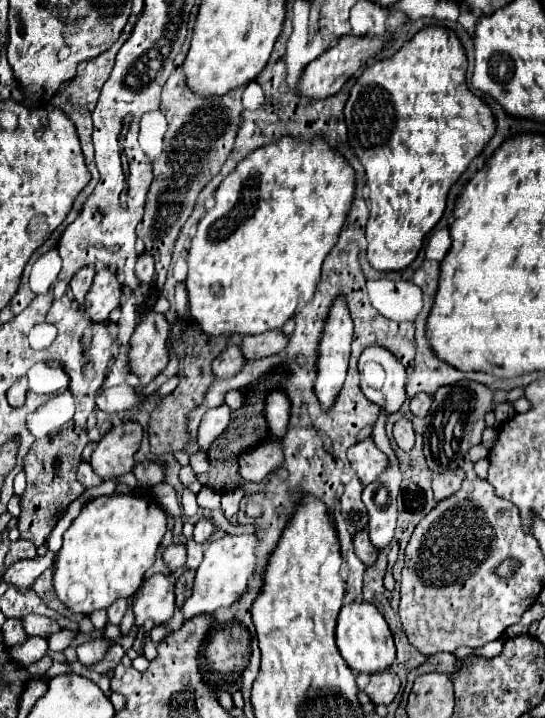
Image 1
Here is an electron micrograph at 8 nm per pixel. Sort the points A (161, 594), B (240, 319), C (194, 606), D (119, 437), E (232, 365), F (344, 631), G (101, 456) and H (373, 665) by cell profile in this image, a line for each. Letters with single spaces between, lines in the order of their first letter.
A
B
C
D G
E
F H

